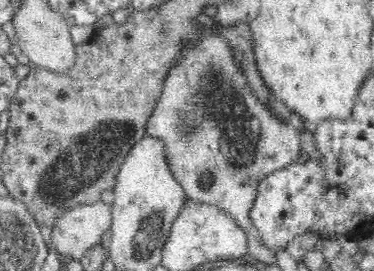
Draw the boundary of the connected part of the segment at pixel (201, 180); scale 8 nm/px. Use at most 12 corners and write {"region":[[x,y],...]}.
{"region":[[206,26],[168,71],[145,133],[187,197],[248,237],[298,128],[252,96]]}

